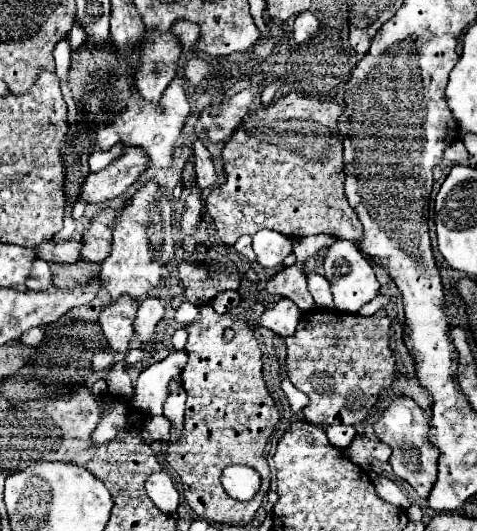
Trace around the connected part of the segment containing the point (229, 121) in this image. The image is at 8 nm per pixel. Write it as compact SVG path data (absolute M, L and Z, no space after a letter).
M249 87L249 89L233 95L223 105L203 109L199 115L199 125L207 131L211 141L227 139L235 131L237 123L245 117L245 113L249 113L249 109L253 107L253 103L258 98L255 93L251 93L251 87Z

